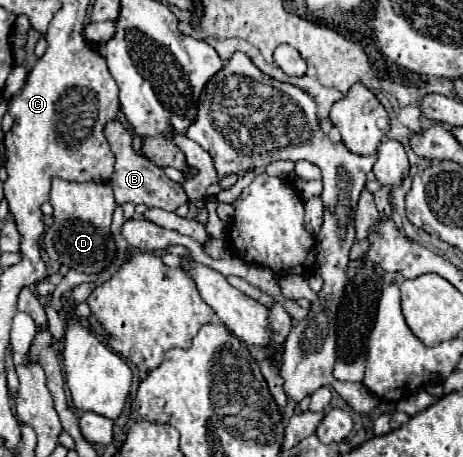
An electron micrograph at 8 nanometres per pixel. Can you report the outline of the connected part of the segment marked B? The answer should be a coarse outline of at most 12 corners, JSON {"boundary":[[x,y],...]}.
{"boundary":[[120,120],[104,126],[116,202],[174,212],[182,184],[138,156]]}

